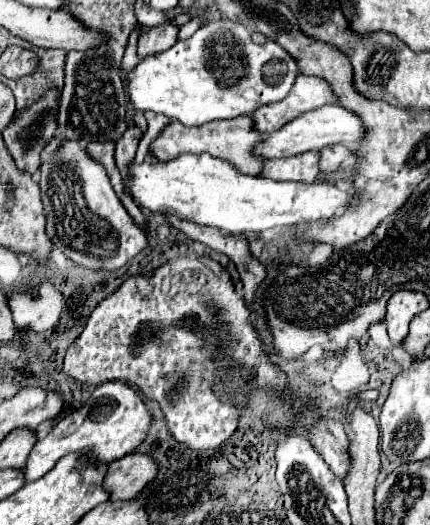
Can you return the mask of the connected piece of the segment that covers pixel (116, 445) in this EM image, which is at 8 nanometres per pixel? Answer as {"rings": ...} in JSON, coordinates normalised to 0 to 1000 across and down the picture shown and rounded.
{"rings":[[[281,726],[235,730],[221,737],[207,764],[198,764],[188,779],[142,798],[109,832],[81,844],[67,878],[58,886],[58,916],[67,920],[100,909],[128,890],[128,882],[142,870],[202,851],[216,855],[230,882],[263,882],[286,867],[309,863],[337,840],[351,802],[356,802],[351,787],[342,783],[328,752],[309,737]]]}

